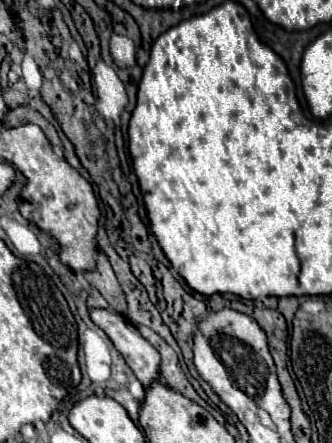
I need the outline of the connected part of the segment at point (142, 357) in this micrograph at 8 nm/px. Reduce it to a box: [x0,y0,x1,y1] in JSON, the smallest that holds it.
[89,309,159,387]

